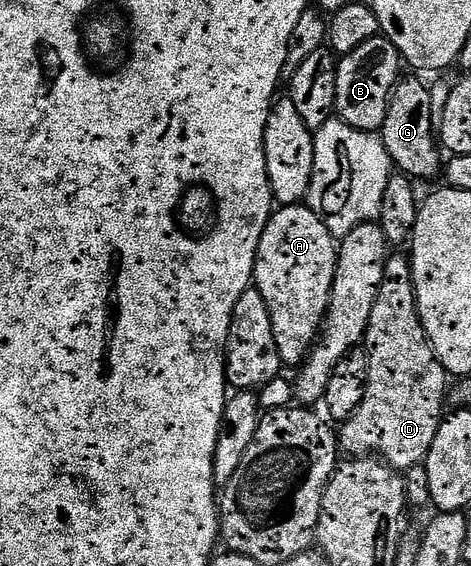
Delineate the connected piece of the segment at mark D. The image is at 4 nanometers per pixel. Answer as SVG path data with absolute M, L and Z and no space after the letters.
M391 254L386 261L384 281L378 290L376 305L372 305L372 317L368 321L364 350L368 357L368 381L364 401L360 401L360 409L352 413L337 432L339 448L350 457L377 457L390 464L395 471L404 473L409 467L417 467L425 460L428 449L432 449L432 441L436 441L436 433L444 418L444 410L448 403L448 373L426 336L422 318L418 316L418 302L414 296L414 268L404 254Z

